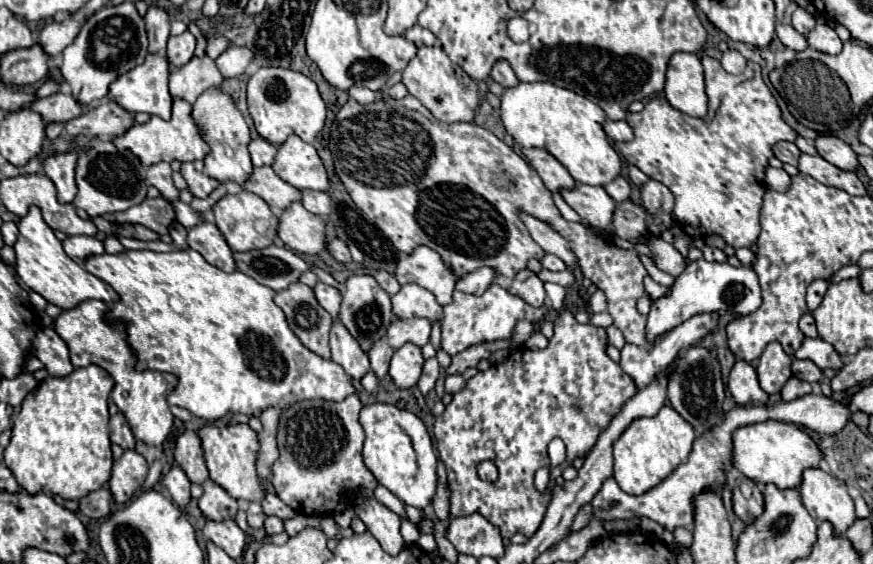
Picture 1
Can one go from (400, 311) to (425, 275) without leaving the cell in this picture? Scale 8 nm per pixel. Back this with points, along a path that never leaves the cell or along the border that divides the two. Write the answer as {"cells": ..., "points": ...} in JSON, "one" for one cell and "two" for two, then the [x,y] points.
{"cells":"two","points":[[401,286],[414,284],[427,289],[443,308]]}

